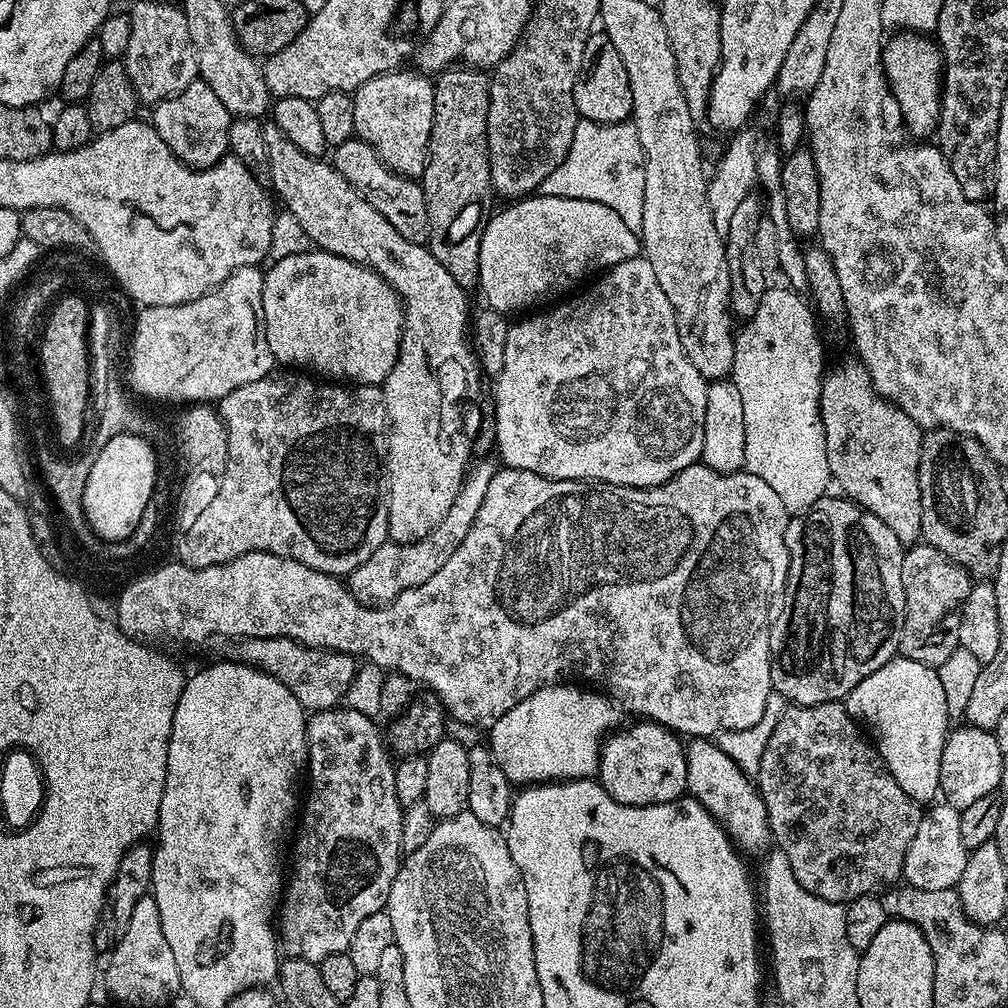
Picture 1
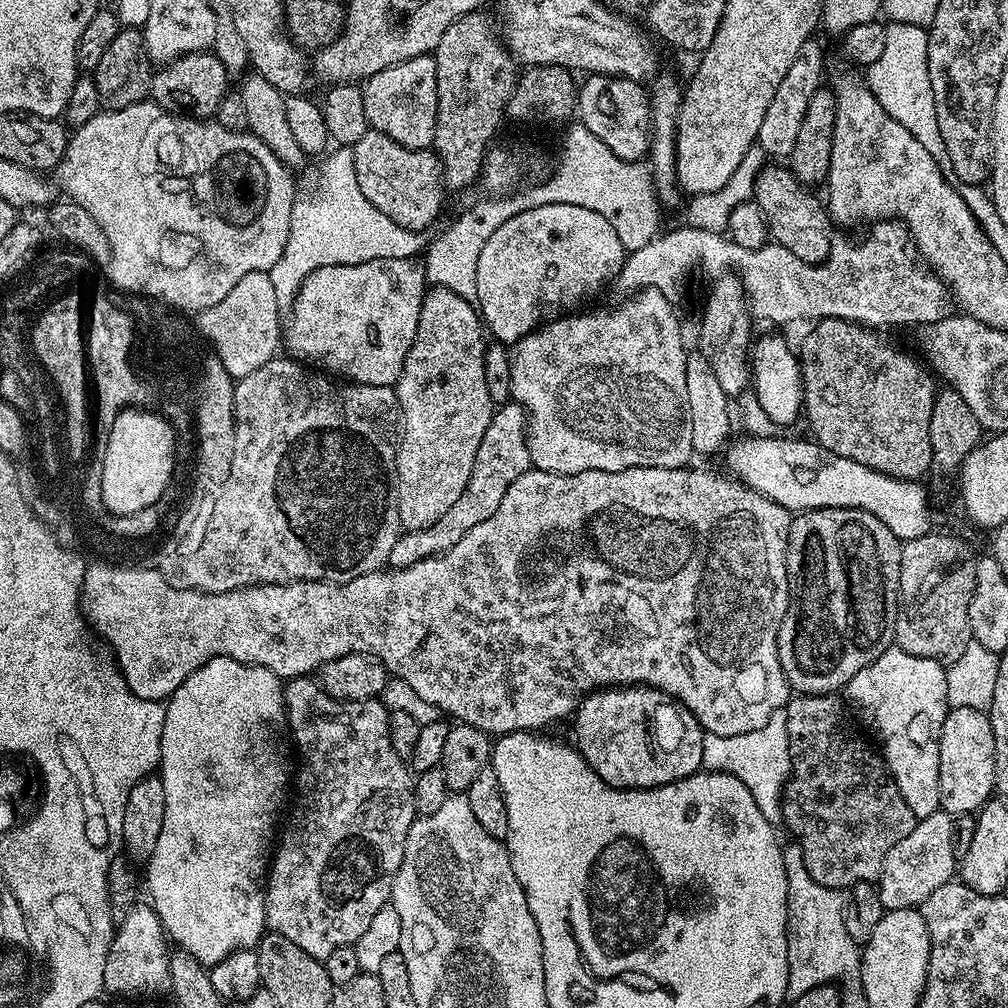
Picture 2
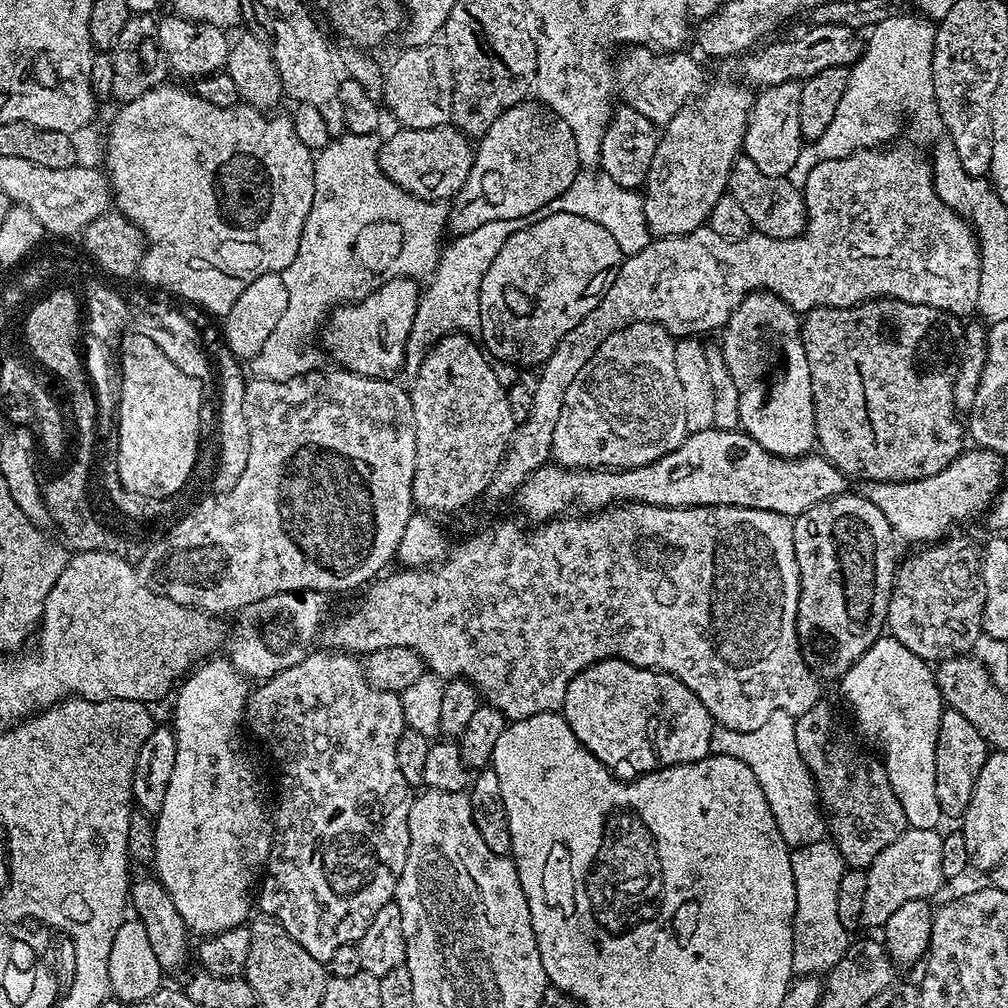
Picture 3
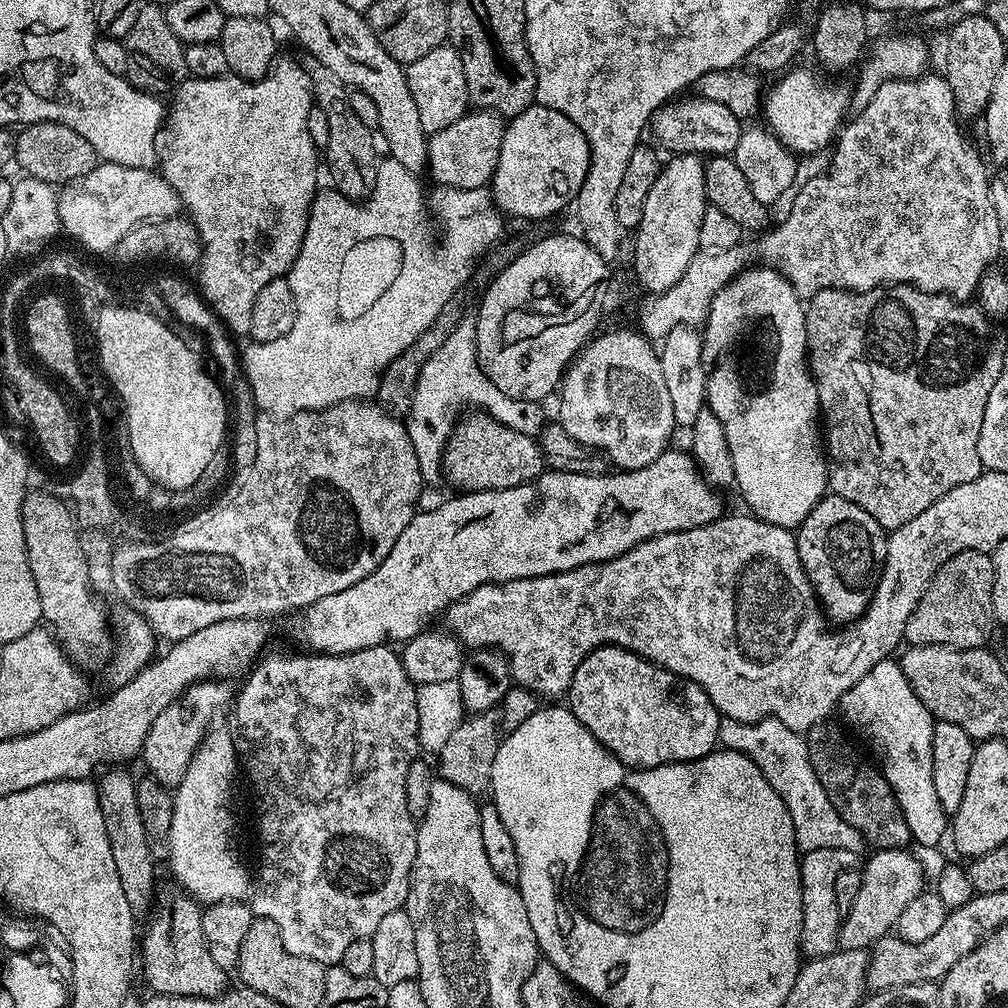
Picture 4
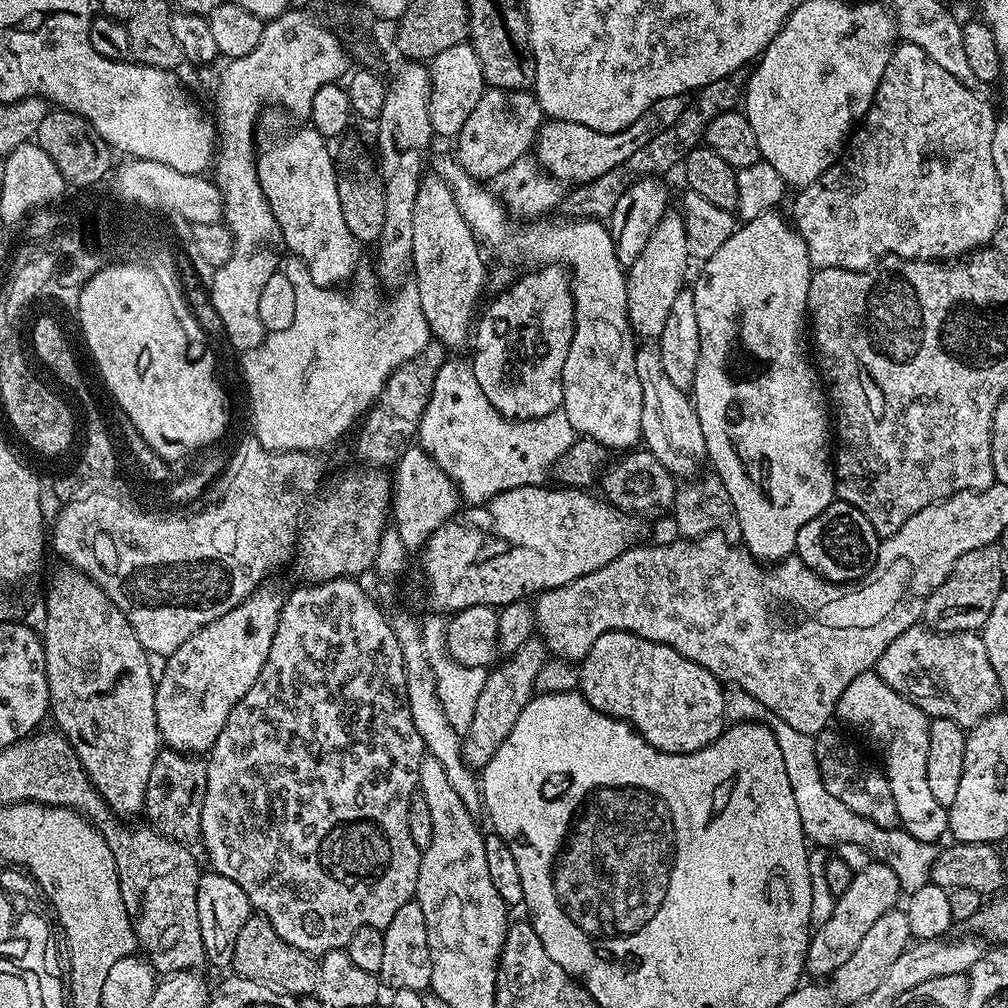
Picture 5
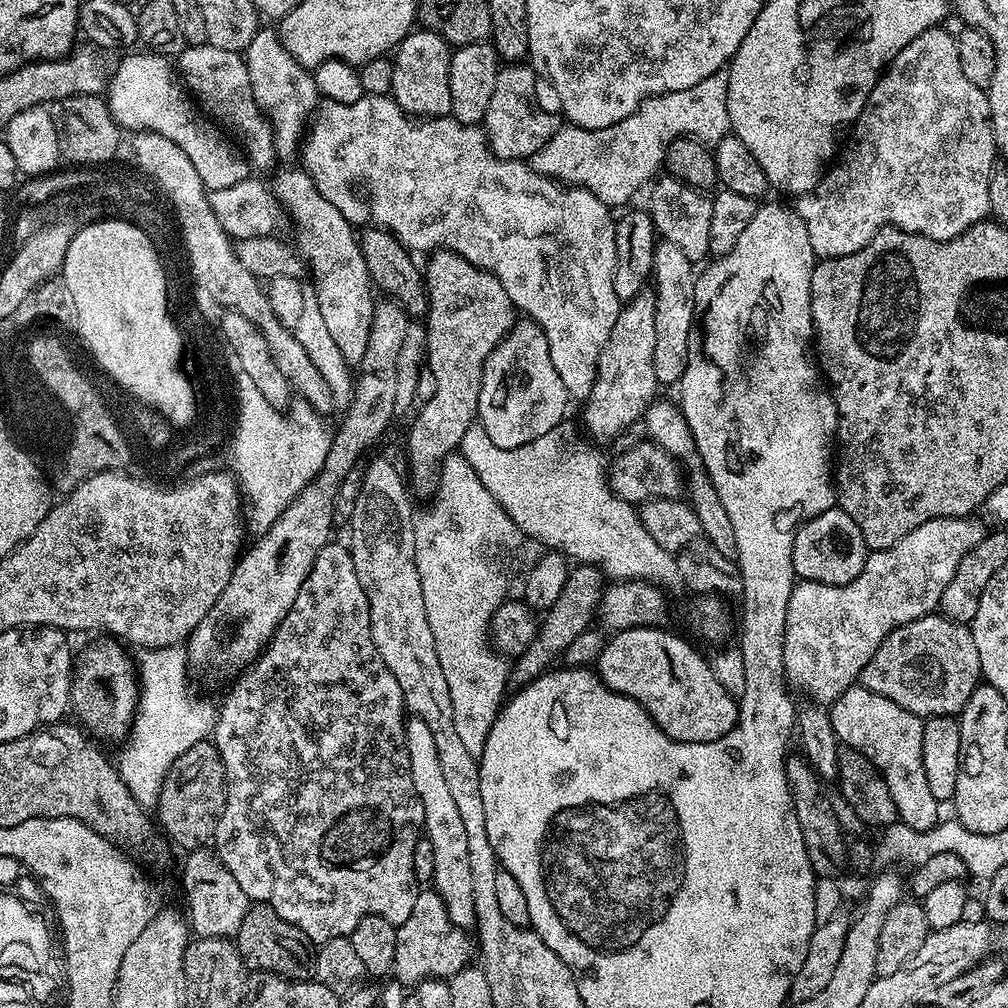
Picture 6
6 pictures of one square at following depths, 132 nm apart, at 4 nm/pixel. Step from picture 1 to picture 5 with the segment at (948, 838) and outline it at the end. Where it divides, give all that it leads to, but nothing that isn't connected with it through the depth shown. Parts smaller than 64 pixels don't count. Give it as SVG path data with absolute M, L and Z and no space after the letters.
M869 862L861 872L855 873L846 894L835 897L833 904L836 905L833 906L832 913L821 922L817 932L815 929L811 933L807 941L804 954L807 975L812 978L831 977L832 972L838 970L842 962L848 961L854 950L858 950L862 938L866 938L866 933L870 931L870 926L874 926L874 922L882 918L882 914L897 907L896 899L901 896L899 880L890 866Z

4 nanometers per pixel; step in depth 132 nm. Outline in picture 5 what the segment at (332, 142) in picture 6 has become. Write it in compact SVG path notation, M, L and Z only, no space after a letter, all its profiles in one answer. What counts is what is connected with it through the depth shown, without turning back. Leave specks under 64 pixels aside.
M452 162L443 179L447 181L454 198L458 202L458 210L462 210L462 218L472 227L472 233L485 245L493 244L504 252L521 252L532 266L563 266L570 273L572 285L572 341L566 354L566 362L562 366L562 410L566 418L570 418L570 426L581 437L597 440L605 449L620 448L632 450L641 443L640 426L642 424L642 386L638 383L638 370L634 366L637 345L632 344L628 326L628 307L626 306L625 269L620 267L616 257L616 247L612 241L612 233L599 219L540 218L535 222L525 223L524 228L512 228L510 213L504 207L503 200L495 191L488 192L483 183L472 179L471 174L464 171L459 163Z

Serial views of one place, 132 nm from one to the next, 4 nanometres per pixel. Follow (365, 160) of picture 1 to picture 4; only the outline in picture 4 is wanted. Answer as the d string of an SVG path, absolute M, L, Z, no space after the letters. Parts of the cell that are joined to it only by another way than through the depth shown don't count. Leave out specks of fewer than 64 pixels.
M469 110L462 118L450 122L446 130L431 133L428 138L427 171L446 188L482 188L491 181L498 166L502 138L506 127L505 117L499 112Z

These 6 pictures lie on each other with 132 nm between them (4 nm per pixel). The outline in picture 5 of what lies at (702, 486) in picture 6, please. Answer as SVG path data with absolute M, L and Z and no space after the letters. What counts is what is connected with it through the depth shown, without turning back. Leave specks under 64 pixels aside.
M644 342L636 349L634 366L638 370L638 383L642 386L642 424L640 435L645 449L652 452L662 466L675 478L695 477L700 467L705 467L708 451L706 438L702 438L702 422L698 422L696 405L689 393L678 390L670 382L666 370L662 367L662 354L652 342Z

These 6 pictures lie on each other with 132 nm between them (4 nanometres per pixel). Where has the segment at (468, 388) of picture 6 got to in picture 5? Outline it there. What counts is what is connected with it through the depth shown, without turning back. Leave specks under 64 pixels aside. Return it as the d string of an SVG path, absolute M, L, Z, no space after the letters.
M425 175L420 181L418 198L414 198L411 275L433 337L453 350L467 340L469 343L481 307L480 295L486 292L486 268L484 270L484 256L480 253L481 241L472 233L466 218L462 218L462 210L458 210L458 202L447 181L436 176Z

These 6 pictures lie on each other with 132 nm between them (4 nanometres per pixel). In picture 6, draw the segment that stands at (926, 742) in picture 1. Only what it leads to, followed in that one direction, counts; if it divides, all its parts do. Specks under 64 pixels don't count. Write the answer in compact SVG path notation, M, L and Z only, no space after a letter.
M853 686L830 706L832 729L841 745L858 750L882 774L890 798L894 798L899 823L919 832L928 832L942 819L941 801L930 794L926 770L922 766L922 730L924 720L910 710L898 706L882 694L874 694L863 686Z

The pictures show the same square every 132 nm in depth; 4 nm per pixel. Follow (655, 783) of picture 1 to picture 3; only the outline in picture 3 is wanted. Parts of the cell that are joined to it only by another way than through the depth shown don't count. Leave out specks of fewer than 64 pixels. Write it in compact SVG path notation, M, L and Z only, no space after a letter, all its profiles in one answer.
M603 660L590 665L586 670L582 670L576 675L566 690L562 715L570 726L574 738L578 738L578 742L582 742L585 750L594 754L594 758L598 758L600 765L607 768L621 782L644 778L649 772L658 772L661 768L669 768L675 764L692 764L696 760L704 759L705 756L709 755L710 734L714 727L712 715L706 710L706 706L702 706L702 702L697 696L678 678L665 672L654 672L651 668L636 668L633 664L627 664L625 660Z

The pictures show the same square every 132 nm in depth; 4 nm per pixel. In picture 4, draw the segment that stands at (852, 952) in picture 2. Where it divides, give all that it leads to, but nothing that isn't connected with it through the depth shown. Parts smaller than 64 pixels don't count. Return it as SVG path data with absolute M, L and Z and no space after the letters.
M826 849L821 852L805 852L800 857L800 881L802 882L802 902L805 910L802 914L802 934L800 935L798 948L805 957L828 956L837 951L840 939L840 922L842 913L839 908L812 909L815 904L829 903L832 900L834 882L838 882L838 874L842 874L848 868L856 868L858 856L848 853L846 849Z

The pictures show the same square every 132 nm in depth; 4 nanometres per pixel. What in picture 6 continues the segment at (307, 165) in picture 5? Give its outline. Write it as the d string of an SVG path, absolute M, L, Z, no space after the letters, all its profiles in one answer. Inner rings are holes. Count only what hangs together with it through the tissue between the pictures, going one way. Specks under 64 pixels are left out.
M261 26L242 55L252 93L272 126L272 138L277 149L281 153L292 152L295 148L297 151L305 135L306 125L322 100L315 75L302 67L290 50L286 50L286 46L282 46L280 33L275 27ZM303 167L284 168L276 176L274 193L280 207L296 223L300 233L294 239L294 247L304 259L307 271L312 276L311 287L322 310L322 322L330 330L342 358L350 366L362 362L366 346L370 342L370 322L374 318L374 285L372 276L366 270L366 258L362 258L357 229L314 186Z

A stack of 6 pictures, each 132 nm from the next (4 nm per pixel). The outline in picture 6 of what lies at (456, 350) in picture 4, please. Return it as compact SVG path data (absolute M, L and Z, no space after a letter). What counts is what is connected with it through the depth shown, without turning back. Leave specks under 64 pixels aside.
M473 426L462 434L458 449L466 462L478 474L482 485L493 495L506 514L516 523L517 529L524 532L532 540L544 544L545 549L559 550L565 557L582 564L594 564L605 577L613 581L660 580L679 581L676 569L676 556L662 550L651 538L640 521L640 513L633 505L612 491L605 469L600 469L600 460L584 444L568 444L568 436L563 427L542 434L542 438L534 438L532 444L517 448L494 446L490 442L490 434L479 426Z

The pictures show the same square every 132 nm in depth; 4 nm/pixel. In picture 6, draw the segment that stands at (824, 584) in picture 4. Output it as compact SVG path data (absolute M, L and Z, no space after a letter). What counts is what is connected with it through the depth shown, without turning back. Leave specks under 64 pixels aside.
M839 506L827 508L822 514L810 518L802 524L794 538L792 561L800 580L813 580L823 584L848 584L858 574L868 560L868 547L858 530L858 522L850 518Z

